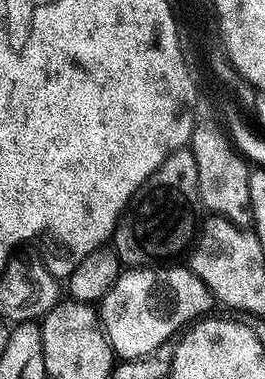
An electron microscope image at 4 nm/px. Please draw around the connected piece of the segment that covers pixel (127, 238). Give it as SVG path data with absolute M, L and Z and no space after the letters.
M191 149L176 150L146 179L136 194L124 207L124 213L116 221L116 229L110 239L111 249L116 251L121 263L128 268L155 268L177 261L180 253L193 245L202 222L202 207L198 192L198 160L194 160Z

